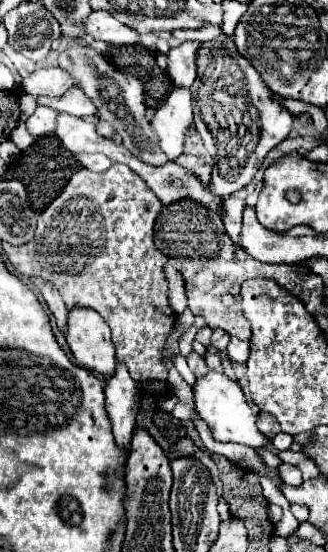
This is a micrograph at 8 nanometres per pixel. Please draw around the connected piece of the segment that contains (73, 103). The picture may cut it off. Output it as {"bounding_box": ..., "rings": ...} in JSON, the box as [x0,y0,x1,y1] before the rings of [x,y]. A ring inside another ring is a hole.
{"bounding_box":[38,87,96,117],"rings":[[[72,87],[68,89],[68,93],[64,93],[64,97],[60,99],[38,99],[38,103],[44,103],[44,105],[54,105],[56,111],[66,111],[70,115],[78,115],[78,117],[92,117],[96,115],[96,107],[92,105],[92,101],[78,89],[78,87]]]}

